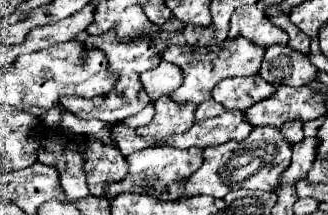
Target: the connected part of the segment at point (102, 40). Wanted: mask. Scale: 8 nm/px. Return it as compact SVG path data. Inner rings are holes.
M109 30L109 32L103 32L99 36L89 36L87 38L87 50L91 48L99 48L105 52L107 60L109 60L109 66L107 70L109 72L115 72L117 74L117 82L113 86L111 92L103 94L103 96L93 96L93 98L81 98L81 96L63 96L61 100L61 106L69 112L73 112L77 118L83 118L83 120L89 120L89 118L97 118L97 120L103 120L103 122L121 122L125 120L127 116L139 112L145 108L145 104L149 102L149 96L139 80L139 74L145 72L145 70L151 70L151 68L157 68L159 62L161 62L161 56L159 56L159 50L155 48L153 40L149 36L133 36L129 38L129 42L121 42L117 40L115 32Z

